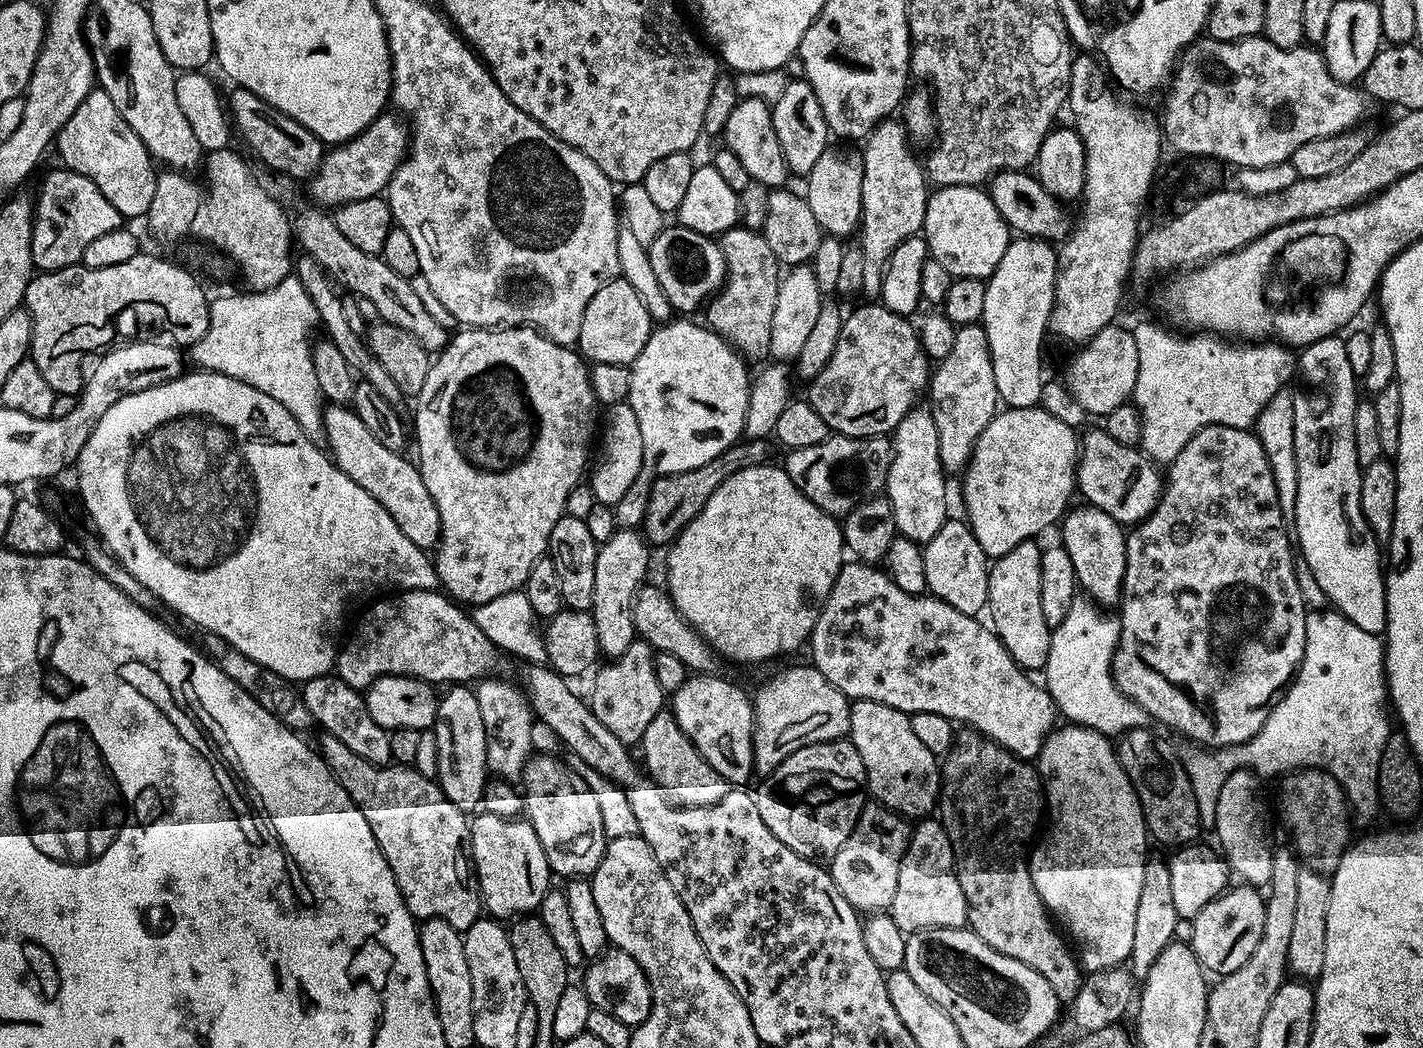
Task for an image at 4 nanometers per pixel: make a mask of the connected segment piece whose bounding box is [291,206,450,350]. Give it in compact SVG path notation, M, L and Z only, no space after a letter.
M311 207L300 208L296 216L294 212L291 217L292 235L295 243L304 247L302 250L305 255L314 258L314 262L318 262L318 266L323 268L345 293L369 300L383 323L402 326L402 330L406 330L406 334L414 334L414 338L418 338L424 348L442 350L450 343L450 332L438 324L437 319L428 313L426 306L422 306L418 294L414 294L414 286L409 277L394 274L394 270L390 270L390 266L386 266L380 256L362 254L358 246L353 246L339 232L335 219L329 213L327 216L323 207Z

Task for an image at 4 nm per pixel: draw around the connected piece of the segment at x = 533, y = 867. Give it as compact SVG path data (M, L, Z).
M477 811L468 826L468 843L476 883L480 885L482 908L489 917L508 922L513 918L535 913L539 909L544 895L550 889L548 879L553 879L554 873L548 864L546 850L542 850L542 842L538 842L538 834L534 834L534 826L529 820Z

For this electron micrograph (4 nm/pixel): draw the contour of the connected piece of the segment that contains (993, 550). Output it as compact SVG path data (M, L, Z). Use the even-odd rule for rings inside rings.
M1044 406L1033 408L1012 408L1005 407L1003 410L997 411L996 416L990 422L990 426L986 426L986 430L982 430L982 434L978 438L978 442L974 446L972 456L968 460L968 465L962 472L964 478L964 508L968 511L966 515L966 523L971 528L974 538L978 538L978 546L982 546L984 555L989 558L995 558L1002 554L1010 554L1010 550L1014 550L1014 546L1018 546L1018 542L1026 542L1035 538L1040 530L1046 526L1057 523L1065 515L1069 509L1072 492L1077 491L1076 487L1076 461L1080 458L1080 440L1078 432L1071 428L1064 420L1059 420L1052 412L1047 412Z

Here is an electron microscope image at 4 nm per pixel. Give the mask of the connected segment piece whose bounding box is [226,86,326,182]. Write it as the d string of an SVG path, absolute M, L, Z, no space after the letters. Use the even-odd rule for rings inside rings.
M236 86L231 89L232 97L227 97L226 108L230 113L231 123L240 131L242 139L248 143L248 148L268 168L276 172L288 172L292 180L311 181L312 175L320 169L324 161L326 145L314 135L306 126L302 126L294 118L274 110L258 94Z

